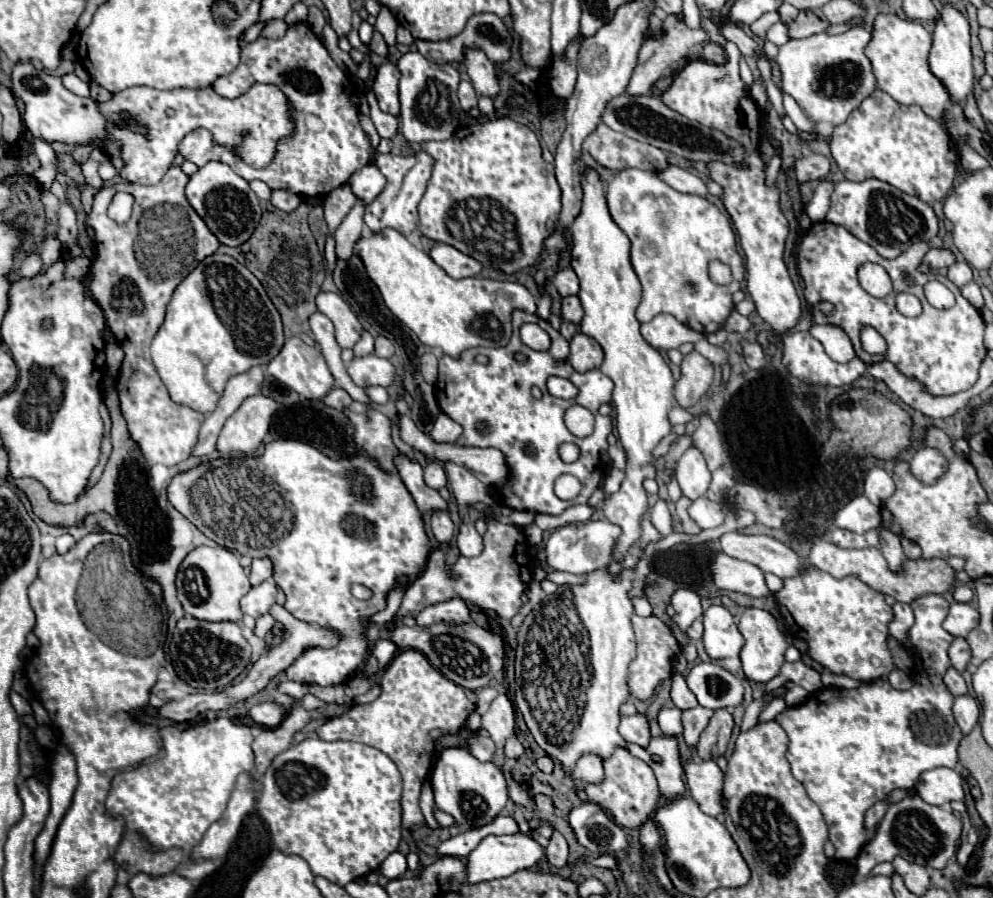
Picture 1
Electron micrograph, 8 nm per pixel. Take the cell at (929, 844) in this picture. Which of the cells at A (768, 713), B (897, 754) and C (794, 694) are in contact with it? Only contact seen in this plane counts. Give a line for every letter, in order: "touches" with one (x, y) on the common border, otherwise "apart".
A: apart
B: touches (863, 846)
C: apart

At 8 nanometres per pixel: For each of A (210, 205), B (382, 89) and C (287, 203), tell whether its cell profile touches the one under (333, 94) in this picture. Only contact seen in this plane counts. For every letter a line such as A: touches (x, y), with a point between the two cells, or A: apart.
A: touches (228, 166)
B: apart
C: touches (290, 192)

